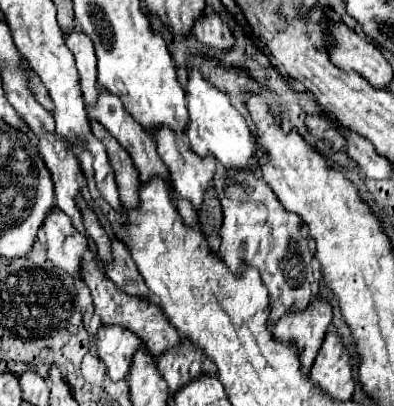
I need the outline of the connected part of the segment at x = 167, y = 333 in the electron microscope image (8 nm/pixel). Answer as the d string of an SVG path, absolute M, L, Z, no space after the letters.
M90 259L90 261L82 261L80 263L80 275L84 279L84 283L88 285L90 293L92 293L92 301L94 301L94 313L102 319L102 325L124 325L126 329L134 331L142 341L144 345L148 347L148 351L154 355L154 357L160 357L166 349L178 345L178 331L174 329L174 325L170 325L168 317L162 313L162 309L148 301L148 299L138 299L138 297L132 297L128 293L124 293L122 289L118 289L108 277L106 273L102 271L102 267L98 267L98 261Z

